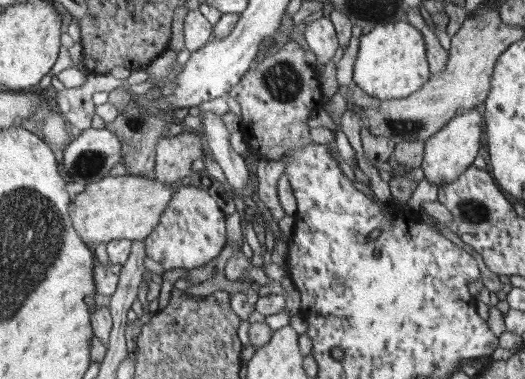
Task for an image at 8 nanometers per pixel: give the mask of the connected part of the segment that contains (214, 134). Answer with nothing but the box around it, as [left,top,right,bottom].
[201,112,252,192]

